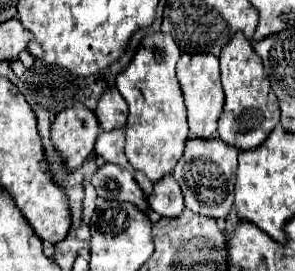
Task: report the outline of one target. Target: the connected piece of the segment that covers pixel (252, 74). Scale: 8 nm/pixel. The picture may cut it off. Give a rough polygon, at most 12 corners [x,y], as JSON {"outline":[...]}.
{"outline":[[241,31],[221,49],[219,137],[261,145],[277,97]]}

